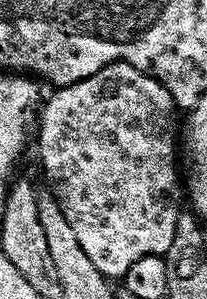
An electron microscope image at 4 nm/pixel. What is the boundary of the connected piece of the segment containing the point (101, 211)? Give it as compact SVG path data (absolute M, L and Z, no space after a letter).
M110 64L100 74L96 74L87 80L81 80L78 84L73 84L67 88L59 88L53 93L55 96L45 104L42 112L42 141L38 148L42 151L42 168L46 171L46 176L50 179L49 187L54 196L60 202L60 210L64 210L64 218L68 218L72 231L76 234L76 239L80 241L80 246L84 246L84 254L92 258L92 266L100 270L111 281L121 281L140 262L140 258L149 256L165 257L172 250L172 242L176 242L176 226L180 215L178 208L178 180L180 184L180 164L174 159L180 156L180 120L174 117L176 105L172 94L168 89L155 80L154 77L146 75L145 72L136 70L131 64Z

